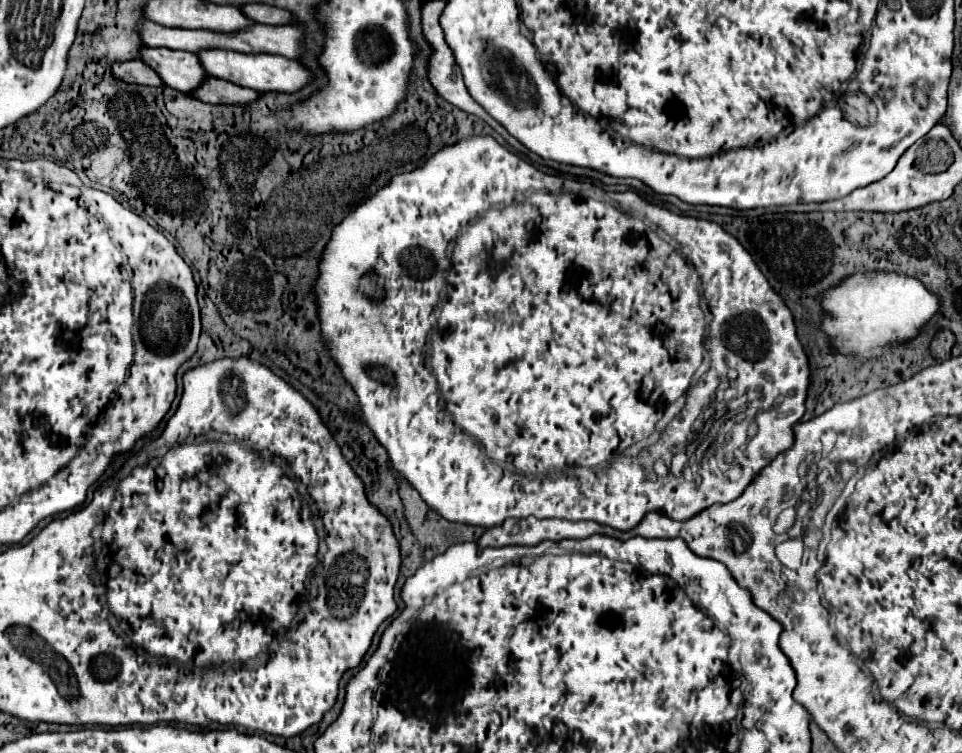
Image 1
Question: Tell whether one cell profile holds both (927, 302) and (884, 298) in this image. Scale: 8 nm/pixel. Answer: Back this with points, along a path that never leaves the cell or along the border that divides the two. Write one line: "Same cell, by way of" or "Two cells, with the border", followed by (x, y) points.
Same cell, by way of (905, 301)

